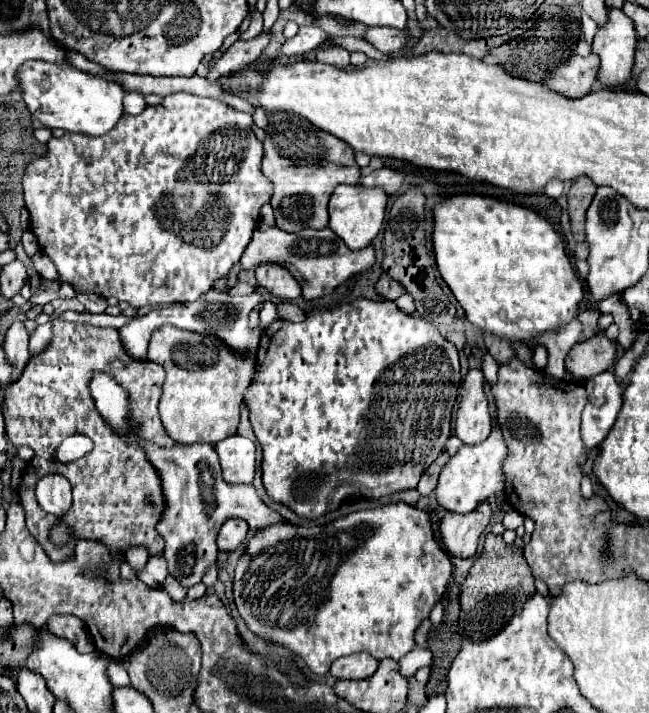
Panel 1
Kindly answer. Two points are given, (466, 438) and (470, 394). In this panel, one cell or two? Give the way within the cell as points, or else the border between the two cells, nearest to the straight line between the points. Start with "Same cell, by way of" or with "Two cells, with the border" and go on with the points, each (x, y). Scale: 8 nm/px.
Same cell, by way of (462, 416)

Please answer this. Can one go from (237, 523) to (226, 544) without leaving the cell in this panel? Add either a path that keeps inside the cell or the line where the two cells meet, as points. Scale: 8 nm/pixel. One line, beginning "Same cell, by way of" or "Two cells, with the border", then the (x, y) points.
Same cell, by way of (239, 533)

